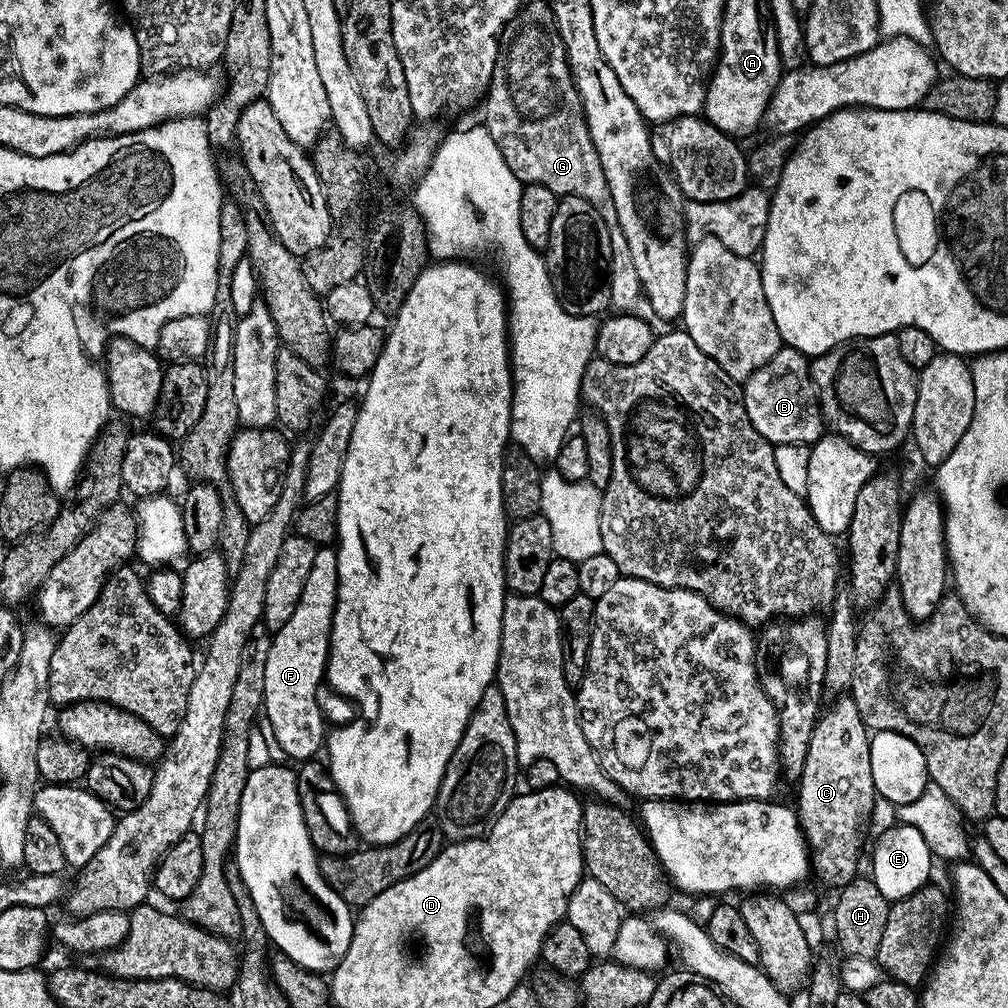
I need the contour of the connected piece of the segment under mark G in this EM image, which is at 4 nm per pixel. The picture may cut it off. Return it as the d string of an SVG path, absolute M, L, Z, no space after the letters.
M547 23L536 24L533 28L524 28L512 41L507 41L495 70L492 71L492 82L483 97L483 127L488 129L490 138L498 146L506 166L518 179L521 185L541 184L546 186L558 198L577 196L586 198L598 210L602 222L606 222L606 230L610 230L610 305L617 313L628 314L636 303L641 303L642 289L638 270L634 270L634 262L630 258L630 246L626 246L626 234L618 226L618 214L614 210L614 198L610 198L610 186L606 182L606 174L602 170L602 162L598 158L598 150L594 150L594 142L590 138L590 130L586 126L586 118L582 110L580 95L564 53L564 43Z

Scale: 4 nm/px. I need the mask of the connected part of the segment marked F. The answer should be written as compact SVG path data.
M317 547L314 554L314 566L310 566L310 578L306 578L306 586L302 590L302 598L294 610L290 622L282 630L272 636L270 658L266 658L266 690L264 691L263 710L269 715L270 726L274 730L274 738L281 753L288 755L289 761L303 762L313 759L316 751L326 744L324 720L320 717L320 708L316 705L316 691L326 676L328 666L328 648L332 637L332 619L338 594L338 558L335 547Z

